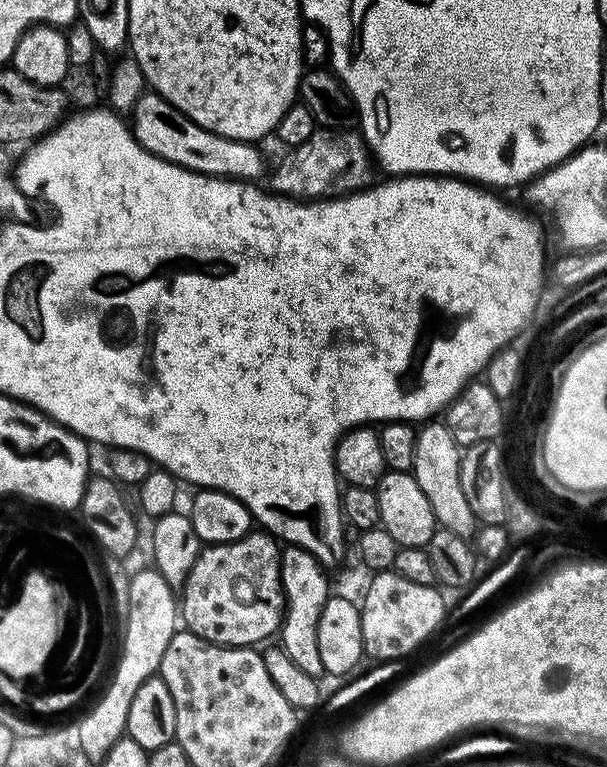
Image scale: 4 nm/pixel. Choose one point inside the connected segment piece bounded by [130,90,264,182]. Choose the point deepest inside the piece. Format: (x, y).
(156, 124)

